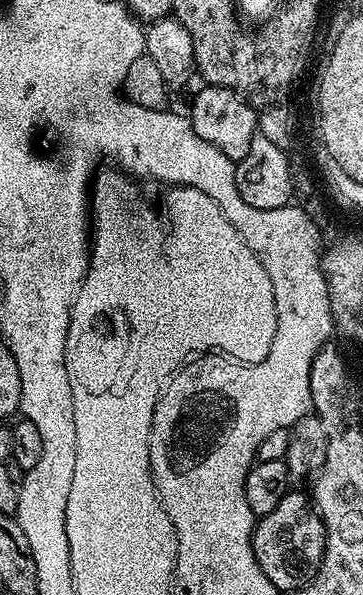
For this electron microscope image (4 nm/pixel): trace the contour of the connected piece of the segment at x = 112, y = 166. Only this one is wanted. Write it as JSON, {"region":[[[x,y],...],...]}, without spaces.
{"region":[[[97,149],[97,157],[93,157],[93,165],[89,165],[89,173],[85,173],[85,269],[81,269],[83,276],[93,273],[93,257],[97,257],[97,233],[101,233],[101,229],[97,229],[97,181],[101,181],[101,173],[117,173],[117,177],[125,177],[125,181],[129,181],[129,185],[137,189],[137,201],[141,201],[141,205],[145,205],[145,209],[149,209],[149,213],[153,213],[157,221],[165,221],[165,225],[169,225],[169,217],[173,217],[173,213],[169,213],[169,197],[173,197],[173,193],[185,193],[185,189],[193,189],[193,193],[201,193],[201,197],[209,197],[209,201],[217,205],[217,213],[221,213],[221,217],[225,216],[225,221],[229,221],[229,229],[233,229],[233,233],[241,237],[241,245],[245,245],[245,249],[253,253],[253,261],[261,265],[261,273],[269,275],[269,265],[265,265],[265,261],[261,261],[261,253],[257,253],[257,249],[249,245],[249,237],[245,237],[245,229],[237,229],[237,225],[233,225],[233,217],[229,217],[229,213],[224,213],[221,209],[221,201],[217,201],[213,193],[205,193],[205,189],[201,189],[201,185],[193,185],[193,181],[169,181],[169,177],[153,177],[153,173],[137,173],[137,169],[129,169],[125,161],[117,161],[113,153],[105,153],[105,149]]]}

